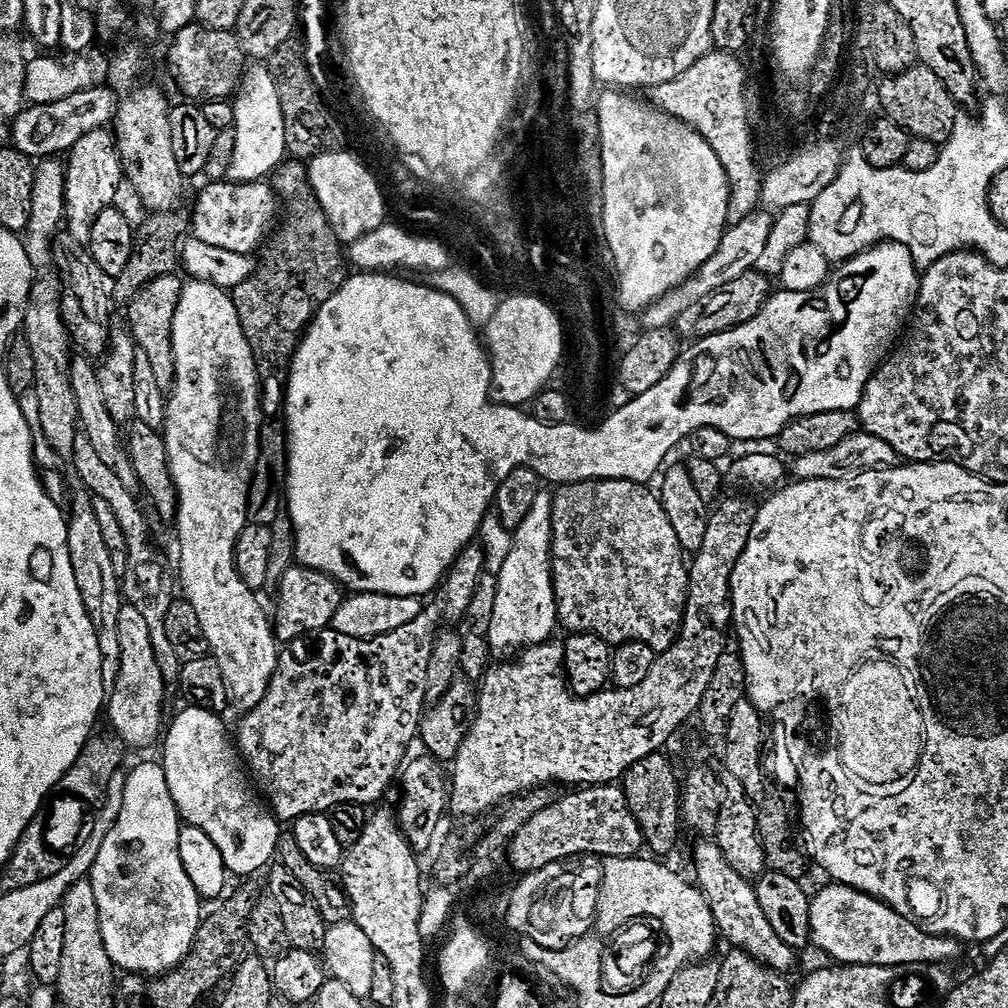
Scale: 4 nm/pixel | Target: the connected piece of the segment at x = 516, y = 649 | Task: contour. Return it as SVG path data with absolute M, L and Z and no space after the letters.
M541 490L534 501L534 506L523 519L522 524L514 531L512 549L506 558L506 566L502 566L498 582L498 599L494 601L494 618L490 618L490 634L488 645L492 647L492 655L496 658L512 658L524 651L553 639L555 628L558 628L556 615L556 591L552 581L552 497L553 493Z

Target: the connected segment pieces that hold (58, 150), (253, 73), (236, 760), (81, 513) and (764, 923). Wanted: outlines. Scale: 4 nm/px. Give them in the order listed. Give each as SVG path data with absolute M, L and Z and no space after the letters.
M97 86L78 94L70 94L70 98L62 98L62 102L25 107L12 121L11 147L29 158L59 157L68 153L78 138L86 138L86 134L99 128L108 128L115 121L117 107L117 93L108 86Z
M256 62L245 67L240 87L234 93L234 105L236 111L234 166L230 166L228 180L237 184L263 181L285 163L288 150L282 102L278 98L274 78L263 63Z
M187 707L173 720L171 717L162 736L162 763L170 794L181 821L202 830L202 834L218 846L229 873L233 877L252 878L255 872L263 873L277 859L281 821L273 816L272 809L254 787L233 737L232 740L228 737L220 721L223 719L205 708Z
M76 486L72 492L72 512L67 513L68 549L70 566L74 566L74 582L82 594L86 614L98 634L98 650L102 650L102 678L105 689L116 685L118 670L122 662L122 642L118 642L118 614L126 601L122 591L121 573L114 570L114 558L110 558L110 549L106 547L106 537L98 527L98 514L94 514L94 497L87 488Z
M700 842L696 848L696 877L704 897L708 900L710 910L714 914L719 935L732 943L733 949L754 957L759 964L764 964L773 973L788 974L796 964L797 949L786 946L778 934L770 926L766 914L762 914L762 906L758 906L758 894L755 887L744 877L737 874L726 862L719 844L715 842Z

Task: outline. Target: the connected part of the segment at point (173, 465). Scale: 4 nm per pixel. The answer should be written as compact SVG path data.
M192 280L184 284L184 292L180 295L178 310L174 314L174 326L172 327L172 349L176 359L176 372L172 376L172 387L167 393L167 408L165 410L165 422L162 435L166 442L166 454L170 458L170 474L174 478L176 493L180 499L180 509L176 512L174 527L180 535L180 576L178 572L178 584L184 587L183 599L192 604L198 620L201 622L203 639L208 639L211 655L216 657L218 666L222 666L222 678L226 678L226 694L229 705L237 708L240 714L254 710L262 698L266 698L266 690L272 681L272 675L276 669L278 659L278 641L274 631L273 621L264 613L260 605L257 593L240 576L236 569L236 543L245 528L249 527L248 499L252 493L252 481L257 479L256 467L260 464L260 427L264 424L264 412L260 409L260 383L262 377L256 368L256 355L252 352L250 342L242 330L242 322L238 318L238 310L234 306L231 295L225 289L214 286L210 280Z

